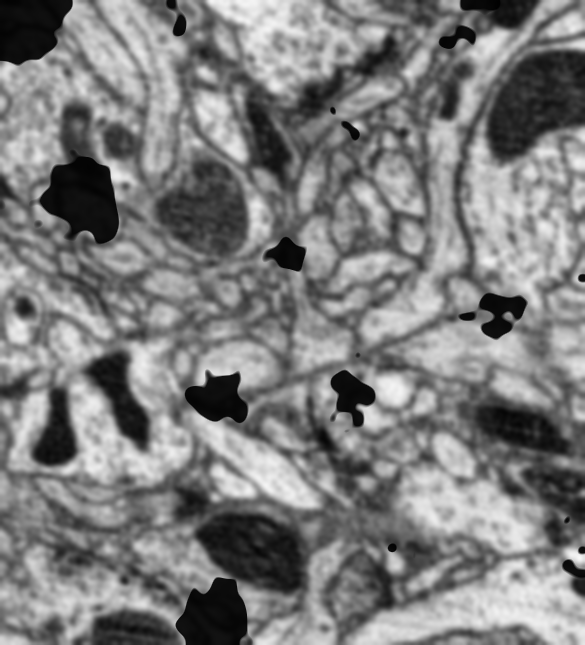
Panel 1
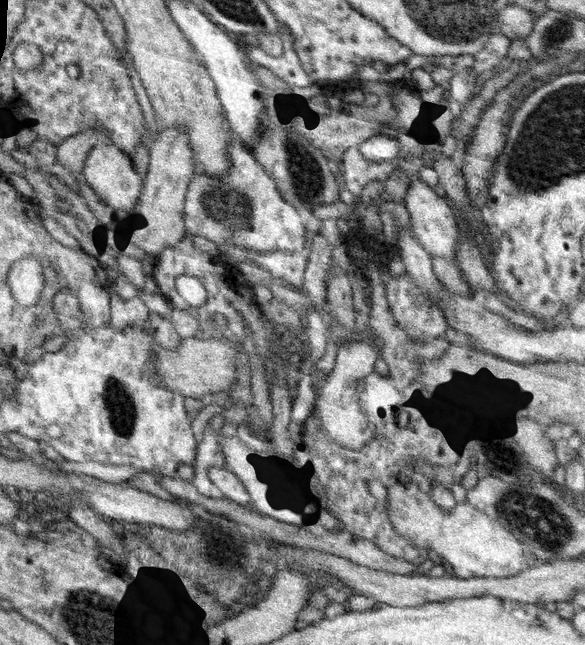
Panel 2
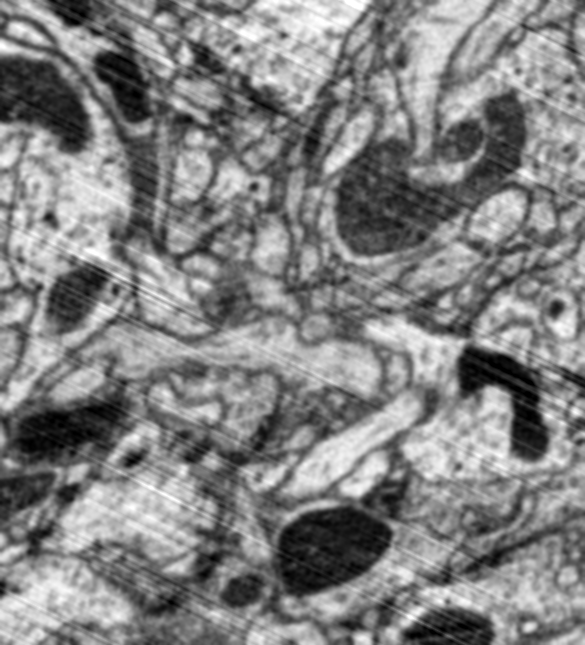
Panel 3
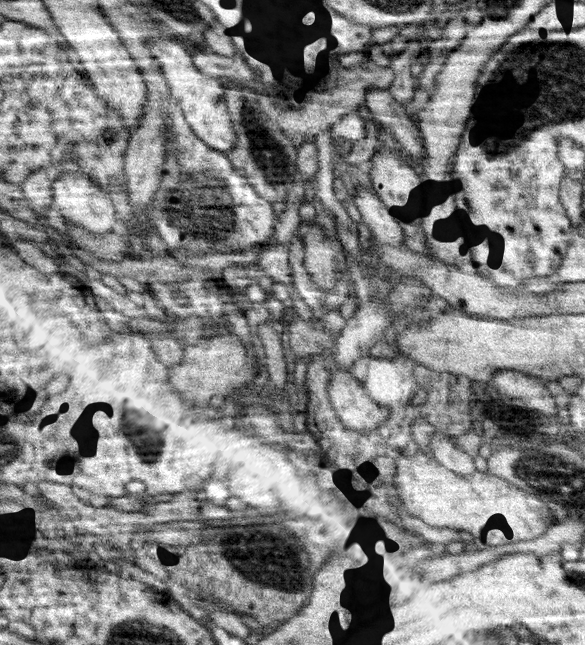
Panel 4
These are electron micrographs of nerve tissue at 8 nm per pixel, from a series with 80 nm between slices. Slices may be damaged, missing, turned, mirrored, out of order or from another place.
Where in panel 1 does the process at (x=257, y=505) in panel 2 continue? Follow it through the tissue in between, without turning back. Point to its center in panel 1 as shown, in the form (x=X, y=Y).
(x=254, y=458)

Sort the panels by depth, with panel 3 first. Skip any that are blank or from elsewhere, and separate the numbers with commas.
3, 1, 4, 2

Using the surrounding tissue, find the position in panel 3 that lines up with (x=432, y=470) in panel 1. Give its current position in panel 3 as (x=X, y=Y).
(x=152, y=470)

